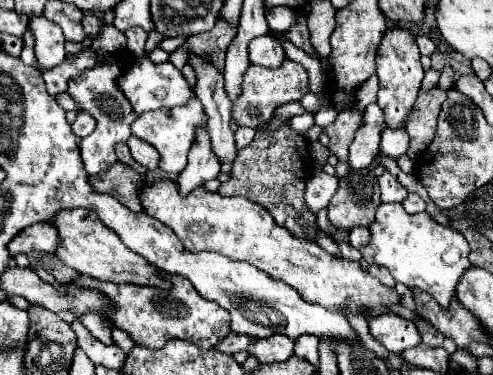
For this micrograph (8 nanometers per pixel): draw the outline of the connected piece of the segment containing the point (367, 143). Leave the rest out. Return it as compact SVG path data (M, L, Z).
M369 104L365 110L365 124L357 130L353 144L349 146L349 166L353 170L365 170L371 166L379 152L381 130L385 128L383 112L377 104Z

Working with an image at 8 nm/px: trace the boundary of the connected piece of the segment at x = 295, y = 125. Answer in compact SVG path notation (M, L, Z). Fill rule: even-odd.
M301 114L301 116L293 116L291 120L291 128L299 134L307 134L309 126L315 126L315 118L313 114Z

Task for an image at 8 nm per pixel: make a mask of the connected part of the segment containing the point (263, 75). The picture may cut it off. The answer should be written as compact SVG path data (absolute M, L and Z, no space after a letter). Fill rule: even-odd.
M287 58L279 68L263 68L263 66L251 64L243 76L243 94L233 104L233 118L237 120L239 126L255 128L271 118L273 108L285 102L301 100L307 92L309 92L309 74L299 62L293 62Z

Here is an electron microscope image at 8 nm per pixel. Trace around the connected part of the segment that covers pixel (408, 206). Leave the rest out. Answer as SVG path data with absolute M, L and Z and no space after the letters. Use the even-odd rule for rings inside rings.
M409 194L403 202L403 208L409 212L409 214L419 214L425 210L425 200L419 196L419 194Z

